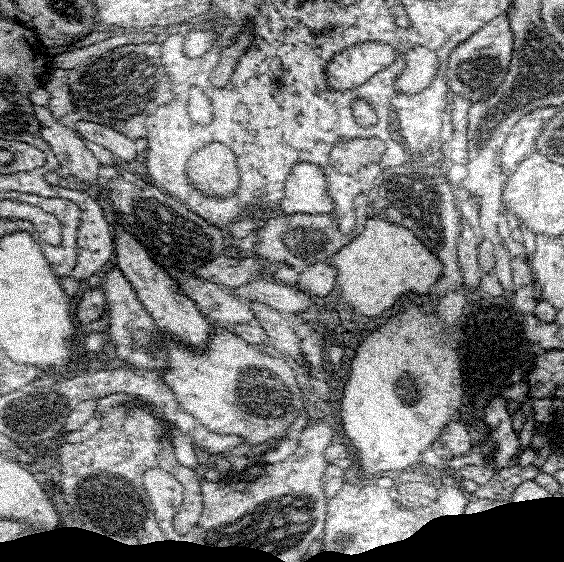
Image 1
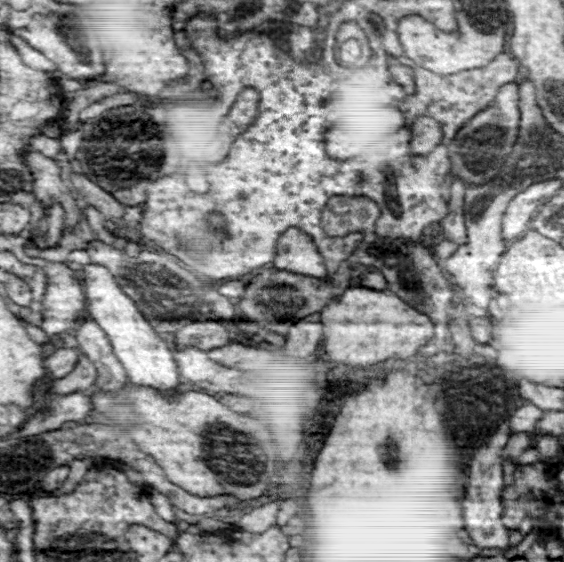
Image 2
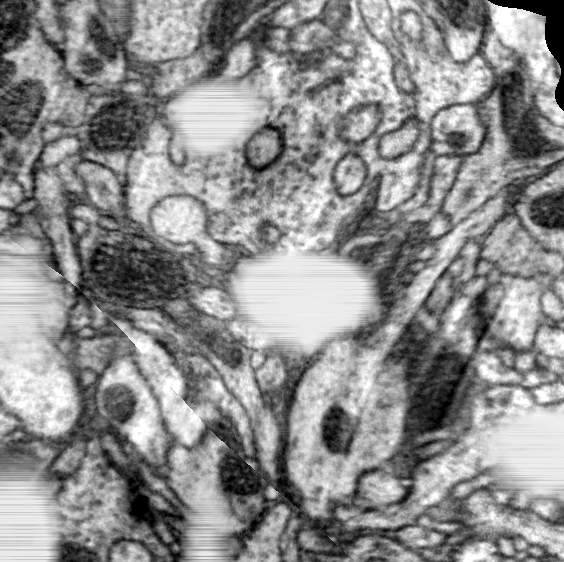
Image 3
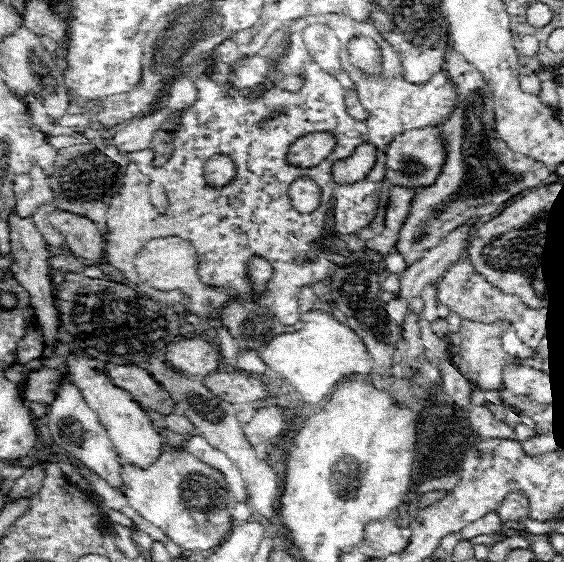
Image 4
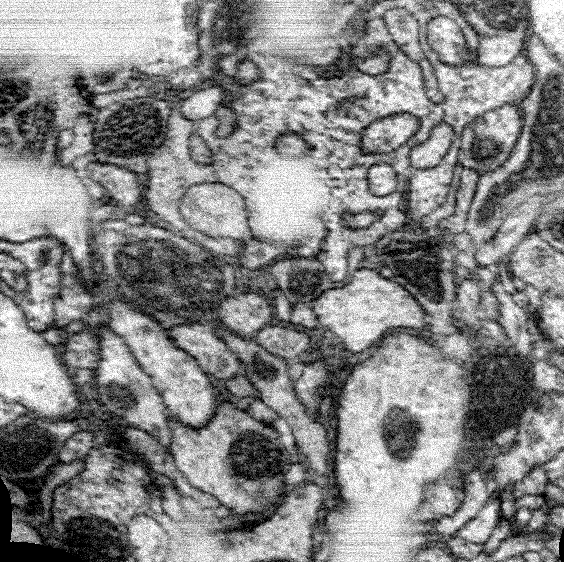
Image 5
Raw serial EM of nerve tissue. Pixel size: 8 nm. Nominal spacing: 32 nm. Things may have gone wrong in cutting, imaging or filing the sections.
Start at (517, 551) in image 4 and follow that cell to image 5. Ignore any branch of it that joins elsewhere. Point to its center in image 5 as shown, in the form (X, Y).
(561, 516)

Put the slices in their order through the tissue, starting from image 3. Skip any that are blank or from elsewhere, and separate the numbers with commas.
3, 4, 5, 1, 2

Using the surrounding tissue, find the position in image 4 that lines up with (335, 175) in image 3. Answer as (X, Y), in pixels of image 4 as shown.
(290, 194)

